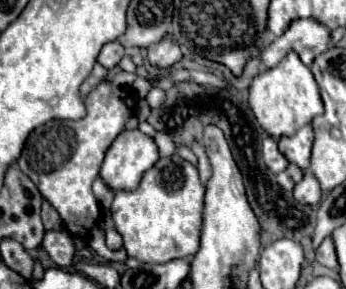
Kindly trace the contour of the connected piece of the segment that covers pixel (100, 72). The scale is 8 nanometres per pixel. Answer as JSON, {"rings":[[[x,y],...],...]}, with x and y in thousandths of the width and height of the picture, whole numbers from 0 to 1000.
{"rings":[[[275,218],[275,232],[269,232],[263,260],[257,260],[257,266],[246,273],[246,287],[234,294],[234,329],[246,336],[246,329],[251,329],[263,308],[275,308],[275,301],[280,301],[280,294],[286,294],[286,287],[292,287],[303,266],[309,266],[309,253],[315,253],[315,246],[309,246],[298,225]]]}

